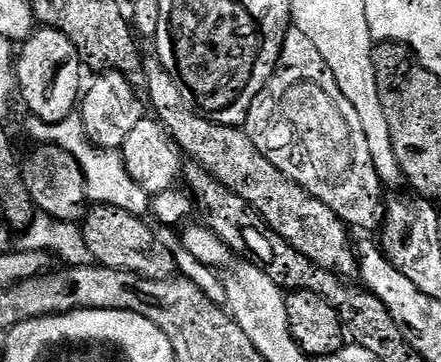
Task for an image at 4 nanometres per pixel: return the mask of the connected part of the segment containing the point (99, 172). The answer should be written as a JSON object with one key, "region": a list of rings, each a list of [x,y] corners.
{"region":[[[72,116],[60,122],[42,122],[40,118],[28,117],[27,134],[36,138],[36,143],[60,146],[69,152],[81,164],[83,175],[87,181],[87,196],[92,203],[100,206],[121,208],[130,214],[146,215],[149,210],[149,195],[141,183],[133,180],[127,171],[124,155],[119,150],[104,150],[96,146],[87,136],[87,129],[83,126],[82,117]]]}

